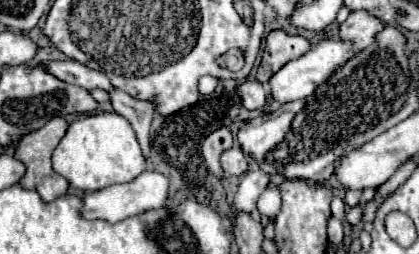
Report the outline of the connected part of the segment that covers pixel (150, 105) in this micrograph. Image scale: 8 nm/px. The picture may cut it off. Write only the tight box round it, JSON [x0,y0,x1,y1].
[110,89,156,155]

